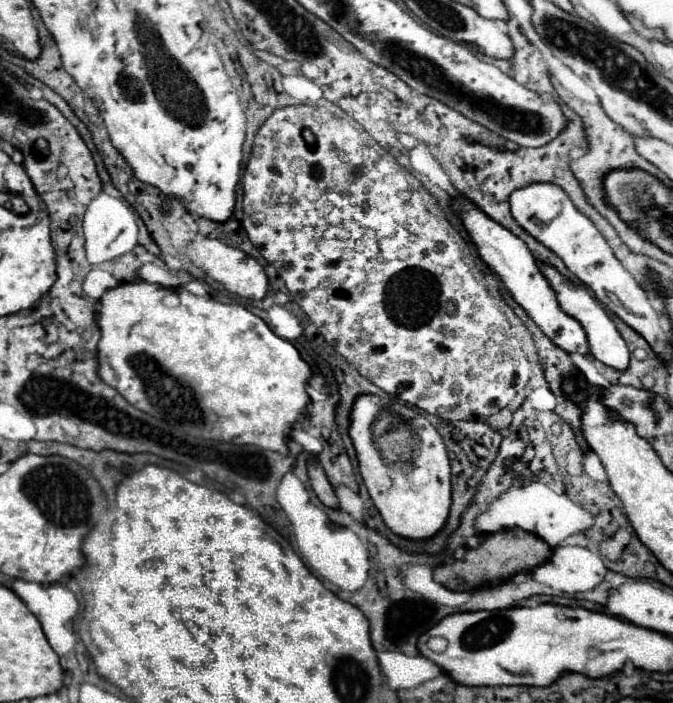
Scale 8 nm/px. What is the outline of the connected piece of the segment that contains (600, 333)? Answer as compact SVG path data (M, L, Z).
M549 265L543 267L543 275L547 277L547 281L551 283L553 291L557 293L557 301L559 301L561 309L563 309L567 315L575 317L575 319L583 325L583 329L585 329L585 333L587 333L587 339L589 339L591 355L593 355L595 359L599 359L601 363L605 363L607 367L613 367L613 369L617 369L617 371L625 371L625 369L629 367L629 357L631 357L631 353L629 353L629 349L627 349L623 337L619 335L619 331L617 331L613 319L605 313L605 309L601 307L601 303L599 303L585 287L581 287L581 285L569 281L569 279L565 279L561 273L557 273L557 271L555 271L553 267L549 267Z

